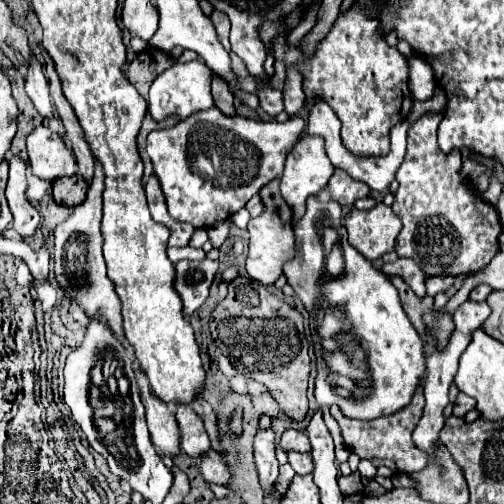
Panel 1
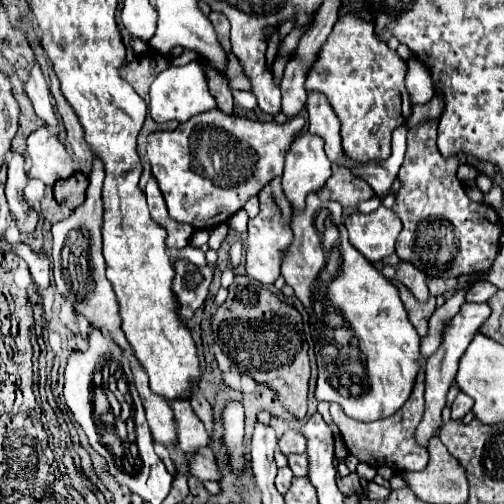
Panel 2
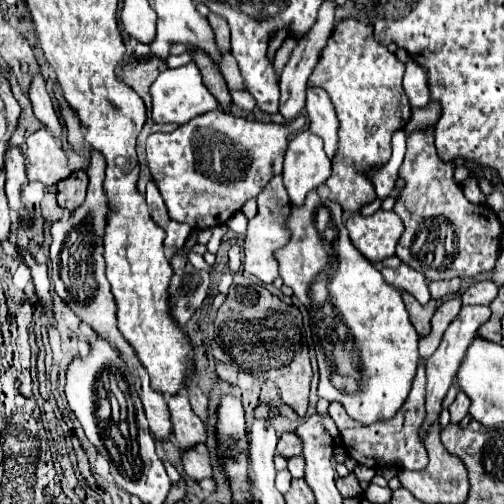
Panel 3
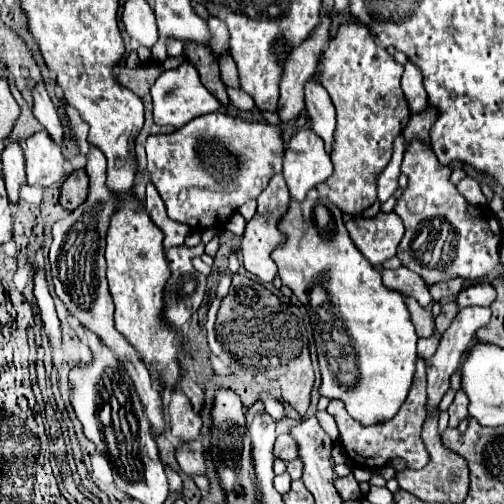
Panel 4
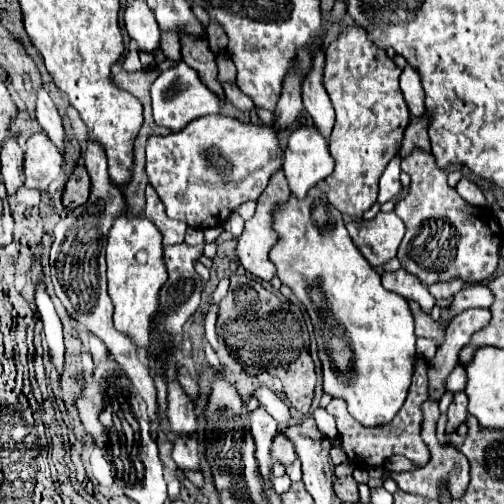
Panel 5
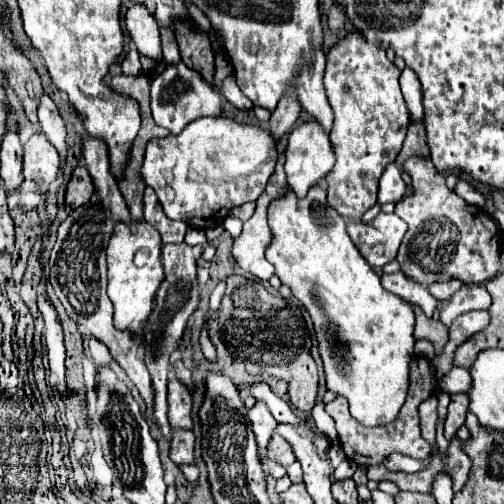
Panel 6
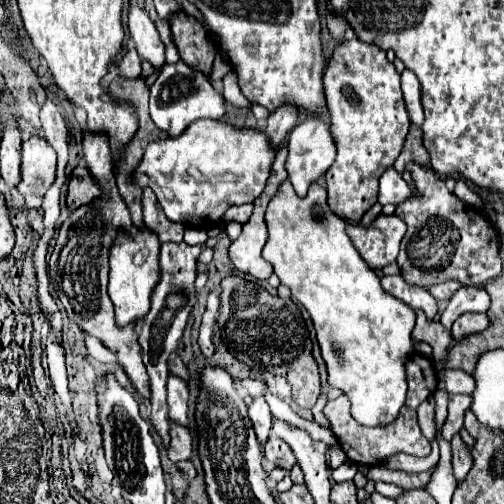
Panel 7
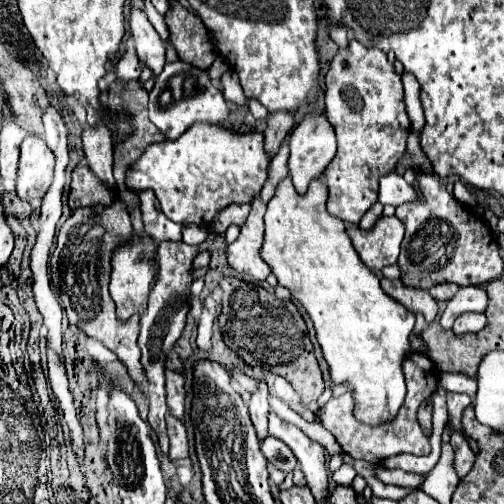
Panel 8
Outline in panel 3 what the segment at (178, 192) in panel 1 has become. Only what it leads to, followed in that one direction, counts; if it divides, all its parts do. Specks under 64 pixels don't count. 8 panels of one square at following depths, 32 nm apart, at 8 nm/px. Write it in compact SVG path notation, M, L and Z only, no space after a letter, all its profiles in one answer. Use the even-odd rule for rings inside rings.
M216 108L208 114L194 116L188 124L178 126L174 132L148 136L148 166L152 180L166 202L170 218L186 222L194 230L226 224L226 220L232 218L248 198L254 198L264 190L272 176L282 174L288 136L302 130L304 124L304 116L286 124L264 124L236 118ZM206 154L210 162L202 160Z

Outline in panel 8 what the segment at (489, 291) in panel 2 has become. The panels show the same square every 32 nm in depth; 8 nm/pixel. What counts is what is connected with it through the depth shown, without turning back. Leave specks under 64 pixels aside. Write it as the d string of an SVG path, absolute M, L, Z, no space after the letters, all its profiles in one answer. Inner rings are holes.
M460 286L456 296L448 302L440 324L444 330L450 330L454 320L464 312L484 312L488 306L488 294L482 286Z

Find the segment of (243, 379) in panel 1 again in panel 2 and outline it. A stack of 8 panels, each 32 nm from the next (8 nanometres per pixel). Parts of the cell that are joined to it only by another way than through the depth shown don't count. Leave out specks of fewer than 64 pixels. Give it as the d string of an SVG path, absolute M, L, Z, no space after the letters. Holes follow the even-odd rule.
M234 364L231 367L231 371L223 373L224 382L238 391L241 391L241 377L240 371Z

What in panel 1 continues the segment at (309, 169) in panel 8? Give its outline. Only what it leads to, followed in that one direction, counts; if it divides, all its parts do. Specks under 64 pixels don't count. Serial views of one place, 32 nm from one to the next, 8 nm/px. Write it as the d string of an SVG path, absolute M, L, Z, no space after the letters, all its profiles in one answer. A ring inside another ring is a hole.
M306 134L296 144L296 148L288 154L286 164L284 164L284 174L280 178L280 194L284 196L286 204L292 208L294 220L300 220L300 216L304 216L306 198L316 196L328 184L332 174L334 174L334 168L332 168L332 162L328 160L328 156L324 152L324 140L320 140L320 136Z

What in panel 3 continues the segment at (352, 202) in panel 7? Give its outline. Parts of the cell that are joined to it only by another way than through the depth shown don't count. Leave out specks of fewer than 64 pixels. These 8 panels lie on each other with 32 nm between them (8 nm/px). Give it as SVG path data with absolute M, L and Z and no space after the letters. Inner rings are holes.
M344 18L342 22L338 22L334 26L332 36L328 38L328 44L322 50L322 56L314 68L314 72L308 78L308 86L318 86L322 90L326 90L326 94L330 96L338 120L340 120L340 144L338 144L338 156L334 158L336 162L332 162L332 176L326 180L326 186L330 188L330 200L338 202L342 206L342 210L350 210L350 212L358 212L362 204L368 204L376 198L376 192L372 188L372 182L364 176L364 168L372 168L372 166L382 166L384 162L388 162L390 158L390 140L392 134L398 128L404 128L406 122L410 120L410 102L408 96L402 88L402 76L404 76L404 64L382 44L378 44L374 40L372 34L372 26L358 22L354 18Z

